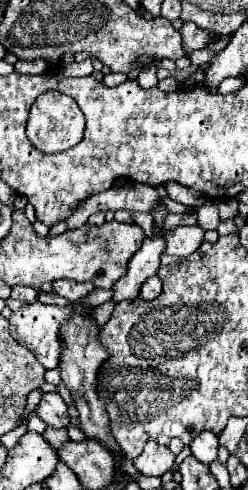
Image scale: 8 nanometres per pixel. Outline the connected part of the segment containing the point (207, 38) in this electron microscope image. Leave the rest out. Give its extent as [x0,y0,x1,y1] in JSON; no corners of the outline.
[182,23,218,53]

